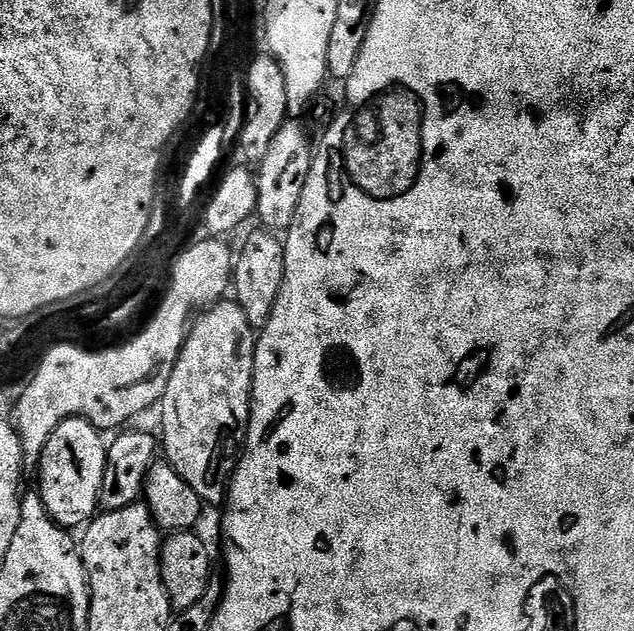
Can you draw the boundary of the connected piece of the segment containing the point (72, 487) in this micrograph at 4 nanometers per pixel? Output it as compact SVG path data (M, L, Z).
M70 418L57 424L57 428L49 436L37 467L37 493L41 496L49 516L59 526L83 528L96 517L100 509L99 493L102 477L105 476L108 450L108 443L103 442L103 438L101 431L84 418Z

